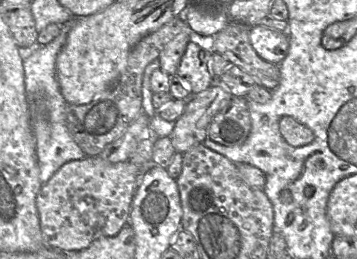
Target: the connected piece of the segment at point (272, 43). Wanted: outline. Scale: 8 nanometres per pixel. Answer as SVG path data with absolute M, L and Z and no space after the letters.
M263 25L250 27L249 39L253 49L265 61L279 65L289 51L287 33Z

